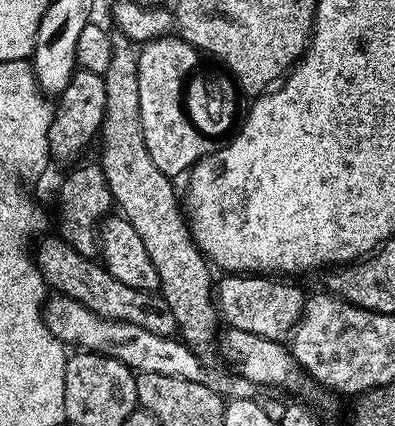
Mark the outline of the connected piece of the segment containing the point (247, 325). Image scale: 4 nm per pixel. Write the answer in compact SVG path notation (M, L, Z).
M227 274L222 278L217 284L217 307L230 327L270 340L279 340L295 331L305 303L305 292L297 285L278 284L278 279L263 274Z

